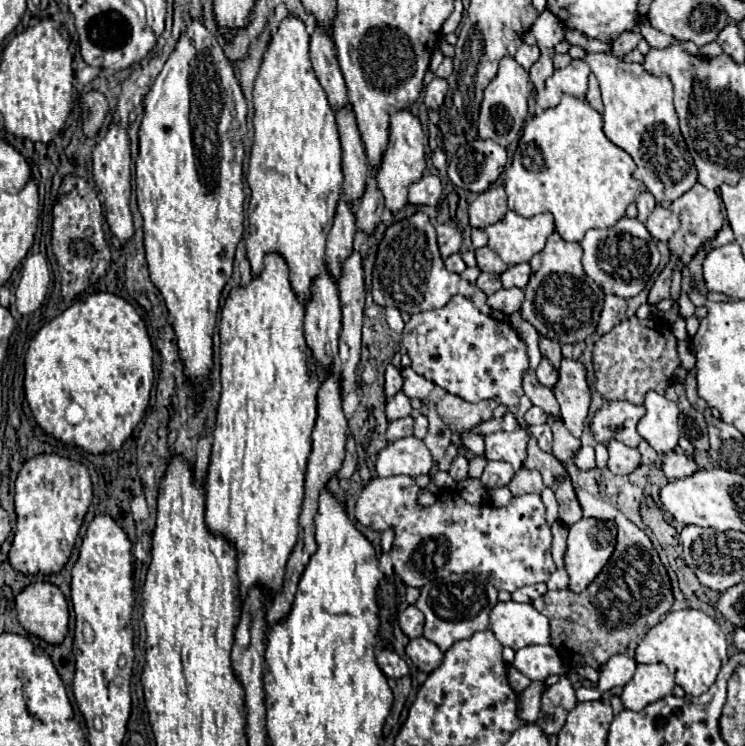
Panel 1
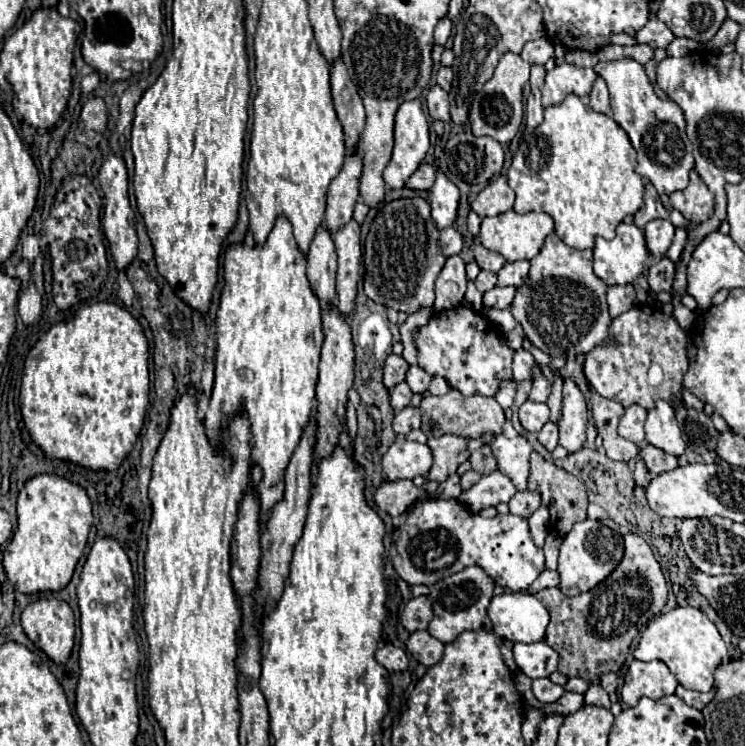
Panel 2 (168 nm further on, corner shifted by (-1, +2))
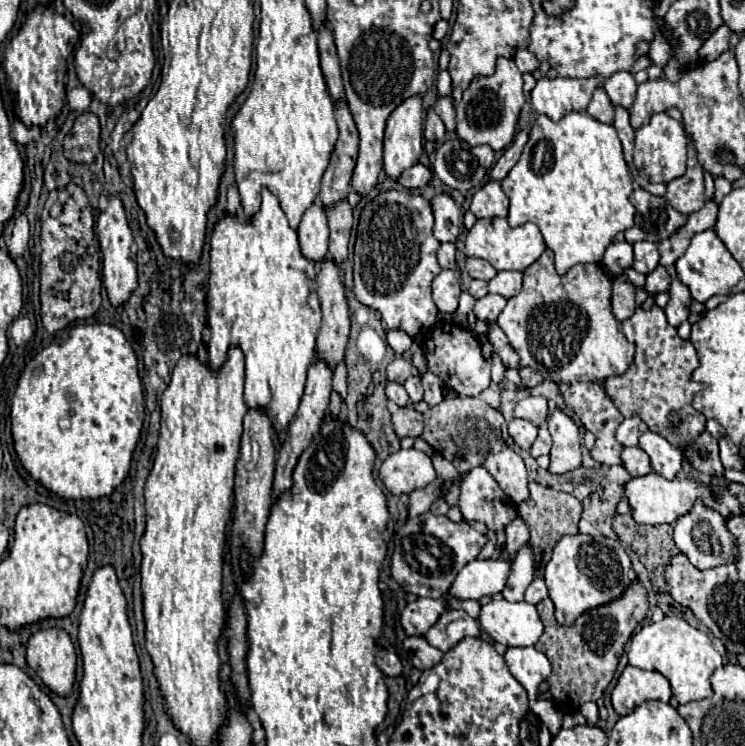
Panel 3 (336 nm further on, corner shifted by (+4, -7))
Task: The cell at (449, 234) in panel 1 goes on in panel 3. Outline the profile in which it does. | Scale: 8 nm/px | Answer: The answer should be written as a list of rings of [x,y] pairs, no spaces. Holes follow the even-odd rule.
[[[442,243],[440,249],[438,249],[438,265],[440,265],[442,269],[456,269],[454,253],[456,253],[454,243]]]

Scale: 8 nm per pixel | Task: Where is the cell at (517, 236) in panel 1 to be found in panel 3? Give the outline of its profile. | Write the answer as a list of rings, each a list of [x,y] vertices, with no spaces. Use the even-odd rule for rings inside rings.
[[[500,217],[478,219],[476,225],[466,235],[466,255],[486,259],[496,271],[504,271],[504,269],[524,271],[544,253],[544,249],[546,243],[534,223],[526,223],[522,227],[510,227],[508,221]]]

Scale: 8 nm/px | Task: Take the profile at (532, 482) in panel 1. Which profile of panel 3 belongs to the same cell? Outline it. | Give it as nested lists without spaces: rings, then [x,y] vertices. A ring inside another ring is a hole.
[[[518,517],[506,527],[506,555],[508,559],[514,559],[516,553],[528,543],[528,527],[524,527],[524,521]]]

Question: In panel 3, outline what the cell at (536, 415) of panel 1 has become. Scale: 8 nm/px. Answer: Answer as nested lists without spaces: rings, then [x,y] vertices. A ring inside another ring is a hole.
[[[512,419],[508,423],[508,433],[520,449],[528,451],[532,447],[536,435],[538,435],[538,429],[532,427],[532,423],[528,423],[526,419]]]

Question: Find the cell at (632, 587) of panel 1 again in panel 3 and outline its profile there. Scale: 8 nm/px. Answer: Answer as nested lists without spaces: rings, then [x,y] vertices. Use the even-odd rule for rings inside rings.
[[[636,581],[616,603],[608,603],[604,607],[598,607],[596,611],[584,613],[572,627],[556,623],[554,603],[550,599],[540,601],[536,609],[544,623],[544,633],[534,647],[542,651],[552,665],[552,673],[546,679],[550,685],[550,695],[562,713],[572,713],[578,711],[582,703],[598,701],[602,697],[604,689],[614,677],[626,641],[648,613],[648,599],[642,583]]]

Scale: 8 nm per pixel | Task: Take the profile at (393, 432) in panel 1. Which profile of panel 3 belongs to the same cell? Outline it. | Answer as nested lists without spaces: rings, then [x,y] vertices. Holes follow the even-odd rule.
[[[400,407],[394,415],[392,415],[392,423],[394,423],[394,431],[398,437],[418,437],[422,435],[424,423],[422,423],[422,413],[418,413],[414,407]]]

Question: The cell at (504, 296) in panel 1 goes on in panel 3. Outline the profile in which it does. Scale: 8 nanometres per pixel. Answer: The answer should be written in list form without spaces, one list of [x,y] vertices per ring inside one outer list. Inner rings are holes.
[[[488,293],[486,297],[478,299],[476,305],[474,305],[474,315],[480,319],[480,321],[496,321],[500,311],[504,309],[504,303],[506,299],[502,295],[492,295]]]

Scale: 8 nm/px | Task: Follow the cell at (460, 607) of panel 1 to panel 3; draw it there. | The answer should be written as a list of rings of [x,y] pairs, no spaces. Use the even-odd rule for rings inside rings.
[[[444,611],[440,619],[424,635],[430,645],[440,651],[452,649],[464,637],[480,637],[482,631],[466,611]]]

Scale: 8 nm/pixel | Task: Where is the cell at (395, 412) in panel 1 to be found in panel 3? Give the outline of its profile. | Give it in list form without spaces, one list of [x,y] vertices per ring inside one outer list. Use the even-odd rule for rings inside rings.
[[[388,381],[386,383],[386,395],[390,401],[394,401],[398,407],[406,407],[410,403],[410,397],[406,393],[406,389],[400,385],[400,383],[394,383],[394,381]]]

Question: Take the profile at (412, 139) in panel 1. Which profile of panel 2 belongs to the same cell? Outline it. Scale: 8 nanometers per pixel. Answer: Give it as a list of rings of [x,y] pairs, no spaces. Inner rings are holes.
[[[403,102],[395,116],[395,148],[383,172],[387,188],[403,188],[430,148],[429,124],[421,102]]]

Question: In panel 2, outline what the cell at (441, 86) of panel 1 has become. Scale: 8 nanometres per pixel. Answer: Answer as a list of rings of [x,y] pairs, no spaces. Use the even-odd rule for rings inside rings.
[[[437,84],[429,88],[427,110],[429,110],[431,118],[449,122],[449,98],[447,98],[447,92],[441,86],[437,86]]]

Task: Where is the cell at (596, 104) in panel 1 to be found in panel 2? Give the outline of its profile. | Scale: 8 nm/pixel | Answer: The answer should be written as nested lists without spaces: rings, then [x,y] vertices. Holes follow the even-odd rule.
[[[597,78],[593,84],[593,90],[589,94],[589,106],[595,112],[603,112],[603,114],[611,114],[609,110],[609,92],[607,92],[607,84],[603,78]]]

